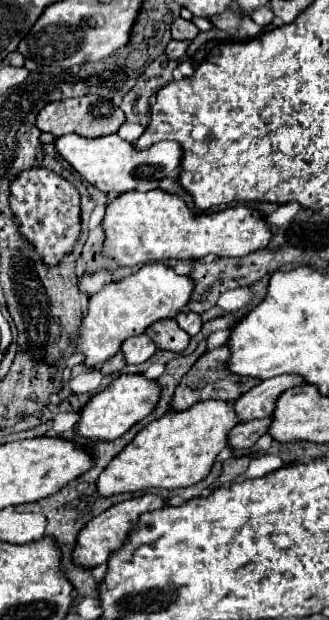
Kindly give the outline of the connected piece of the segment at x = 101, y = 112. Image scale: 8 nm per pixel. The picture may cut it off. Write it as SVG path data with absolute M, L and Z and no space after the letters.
M87 94L83 98L71 98L71 100L59 100L59 102L51 102L43 108L43 112L39 112L37 116L37 126L41 132L49 132L55 138L65 136L65 134L79 134L85 138L99 138L99 136L107 136L107 134L115 134L121 124L125 122L125 114L119 106L115 106L111 100Z

